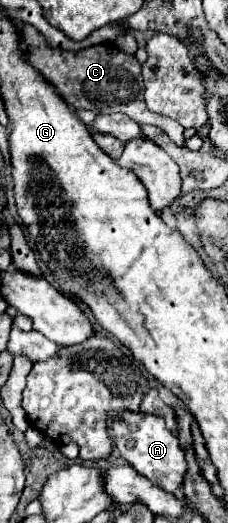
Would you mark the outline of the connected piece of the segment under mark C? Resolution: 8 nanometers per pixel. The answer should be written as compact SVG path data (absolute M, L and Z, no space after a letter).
M25 26L25 44L29 46L29 64L39 70L47 82L61 94L61 98L73 108L85 108L93 110L97 114L111 114L111 112L123 112L137 124L153 124L161 128L177 146L185 146L183 138L183 126L167 116L159 116L155 112L149 112L143 100L143 78L141 78L141 64L135 60L135 56L121 52L115 44L99 44L93 48L85 48L79 52L65 52L51 48L45 38L33 28Z

